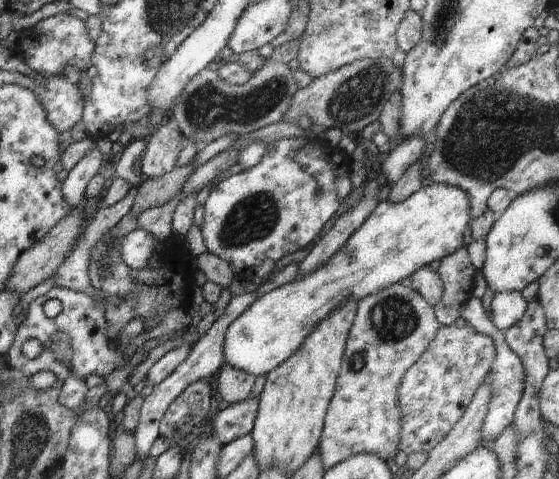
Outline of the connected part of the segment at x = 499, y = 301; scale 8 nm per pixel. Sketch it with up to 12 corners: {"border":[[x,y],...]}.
{"border":[[519,292],[496,293],[489,316],[505,331],[524,316]]}

